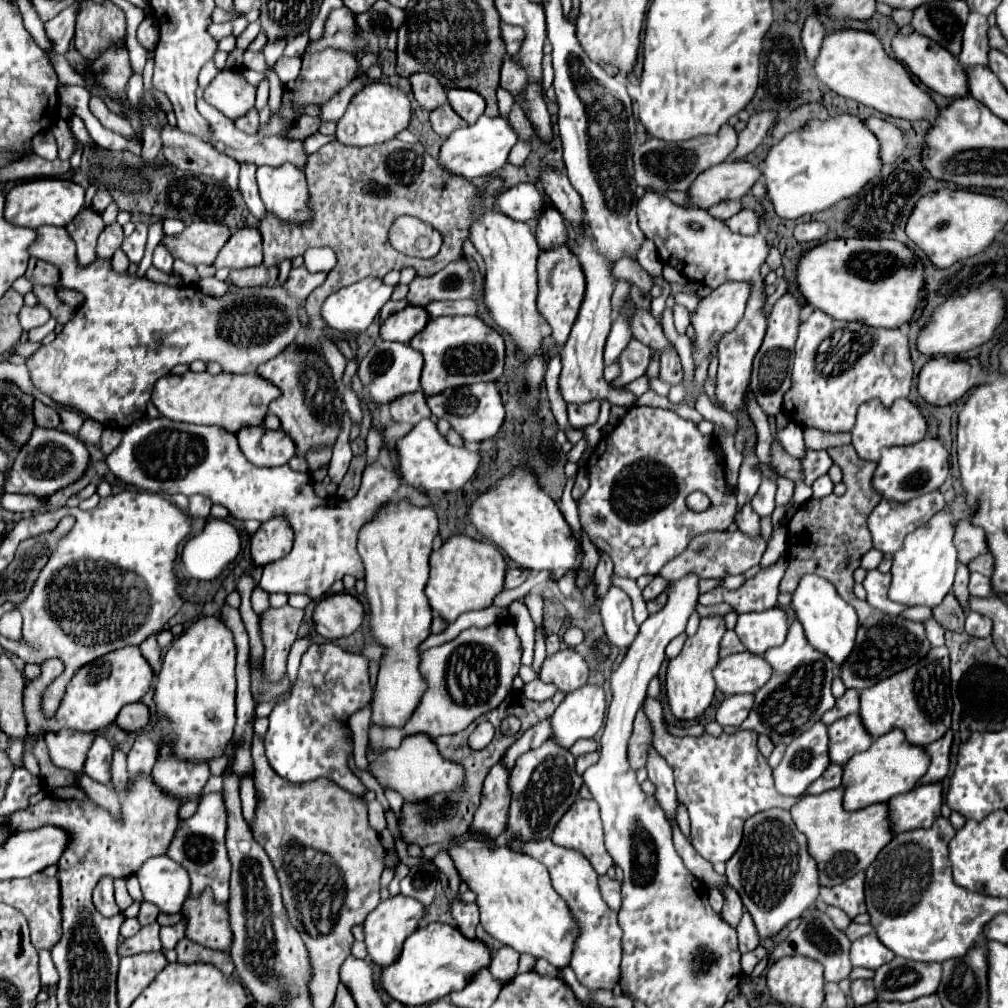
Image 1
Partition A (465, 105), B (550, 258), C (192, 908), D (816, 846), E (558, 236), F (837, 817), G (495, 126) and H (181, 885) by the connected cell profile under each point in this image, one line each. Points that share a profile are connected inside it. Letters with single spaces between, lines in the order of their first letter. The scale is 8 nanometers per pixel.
A
B
C
D F
E
G
H

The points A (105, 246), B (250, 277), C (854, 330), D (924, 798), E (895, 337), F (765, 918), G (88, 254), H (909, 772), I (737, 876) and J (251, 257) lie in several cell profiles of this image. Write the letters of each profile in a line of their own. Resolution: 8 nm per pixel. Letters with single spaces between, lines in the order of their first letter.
A
B
C E
D
F I
G
H
J

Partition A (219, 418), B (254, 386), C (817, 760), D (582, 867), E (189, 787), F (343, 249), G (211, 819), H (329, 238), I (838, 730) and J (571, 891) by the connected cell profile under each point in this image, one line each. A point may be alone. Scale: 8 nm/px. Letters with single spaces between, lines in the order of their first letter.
A B
C
D J
E
F H
G
I

